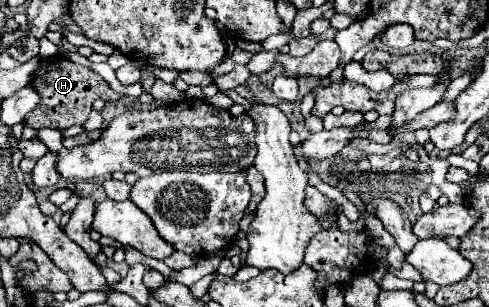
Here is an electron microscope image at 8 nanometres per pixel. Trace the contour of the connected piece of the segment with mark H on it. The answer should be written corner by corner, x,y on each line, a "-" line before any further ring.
53,56
53,58
43,58
41,60
41,68
37,72
37,76
31,80
33,88
37,88
37,92
41,92
41,104
29,112
25,116
25,124
39,130
39,128
57,128
57,130
65,130
73,124
85,124
89,112
91,112
91,104
101,96
103,88
103,80
97,72
93,72
91,68
73,64
71,60

